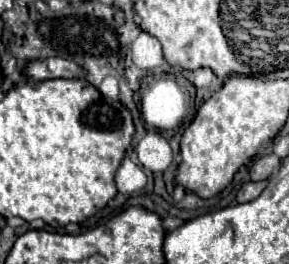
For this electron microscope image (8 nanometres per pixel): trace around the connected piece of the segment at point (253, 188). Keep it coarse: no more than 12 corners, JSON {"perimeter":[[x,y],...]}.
{"perimeter":[[249,181],[235,195],[237,203],[257,199],[267,185]]}

